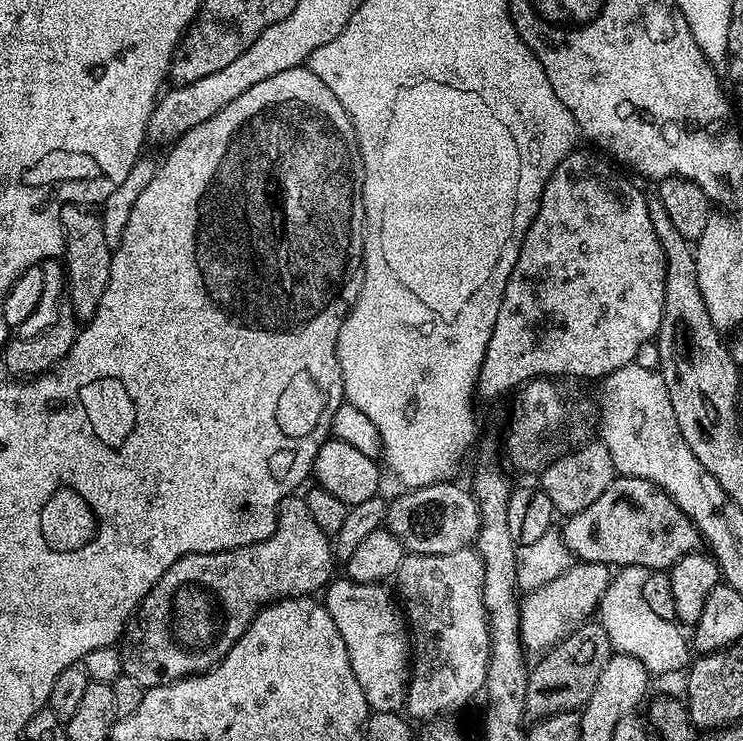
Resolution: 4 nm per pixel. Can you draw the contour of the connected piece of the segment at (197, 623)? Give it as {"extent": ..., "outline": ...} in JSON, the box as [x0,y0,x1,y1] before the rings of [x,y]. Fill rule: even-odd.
{"extent":[118,494,334,690],"outline":[[[300,494],[287,496],[280,504],[280,513],[276,516],[276,529],[274,534],[270,534],[270,538],[250,546],[232,548],[228,552],[189,552],[188,555],[178,558],[178,562],[174,562],[174,566],[170,566],[170,570],[166,570],[166,574],[162,574],[162,578],[158,578],[158,582],[150,590],[150,594],[146,594],[146,598],[140,603],[140,607],[132,615],[132,619],[128,621],[128,627],[125,628],[124,635],[119,641],[118,647],[124,667],[123,675],[134,678],[134,682],[138,682],[147,690],[156,688],[159,684],[173,684],[174,681],[184,680],[188,676],[199,676],[201,672],[215,668],[223,660],[224,655],[238,642],[238,638],[242,638],[242,634],[252,624],[253,616],[261,608],[272,603],[273,600],[282,600],[286,596],[312,596],[320,587],[321,591],[333,579],[332,564],[334,565],[333,541],[324,533],[322,526],[318,526],[318,522],[314,522],[314,517],[310,515],[304,496]]]}

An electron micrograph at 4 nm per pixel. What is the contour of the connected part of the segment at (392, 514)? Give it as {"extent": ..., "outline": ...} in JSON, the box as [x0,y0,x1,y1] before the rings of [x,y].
{"extent":[386,482,480,554],"outline":[[[453,482],[431,484],[425,488],[401,491],[401,496],[388,506],[386,527],[393,532],[409,553],[450,554],[473,543],[480,529],[480,511],[467,487],[459,488]]]}

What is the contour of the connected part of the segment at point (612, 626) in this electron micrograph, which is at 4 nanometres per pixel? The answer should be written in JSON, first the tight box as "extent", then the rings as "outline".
{"extent":[598,564,690,677],"outline":[[[625,564],[613,575],[606,594],[602,594],[598,609],[598,622],[610,638],[613,653],[638,658],[642,666],[653,677],[664,676],[667,672],[687,669],[690,664],[690,640],[679,632],[671,620],[658,618],[654,610],[642,599],[642,585],[646,583],[649,569]]]}

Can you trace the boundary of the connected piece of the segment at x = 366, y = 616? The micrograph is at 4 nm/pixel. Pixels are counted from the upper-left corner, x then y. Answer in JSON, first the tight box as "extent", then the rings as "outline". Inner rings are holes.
{"extent":[322,578,410,712],"outline":[[[336,578],[327,585],[328,597],[323,597],[322,600],[330,618],[334,618],[334,626],[338,626],[338,634],[342,634],[342,642],[346,642],[346,654],[350,654],[350,666],[354,670],[354,678],[358,678],[358,686],[362,686],[362,694],[366,694],[366,702],[372,712],[400,712],[408,702],[410,633],[406,627],[406,617],[401,605],[393,589],[388,587],[389,585],[384,582],[367,584],[347,578],[341,580]]]}

